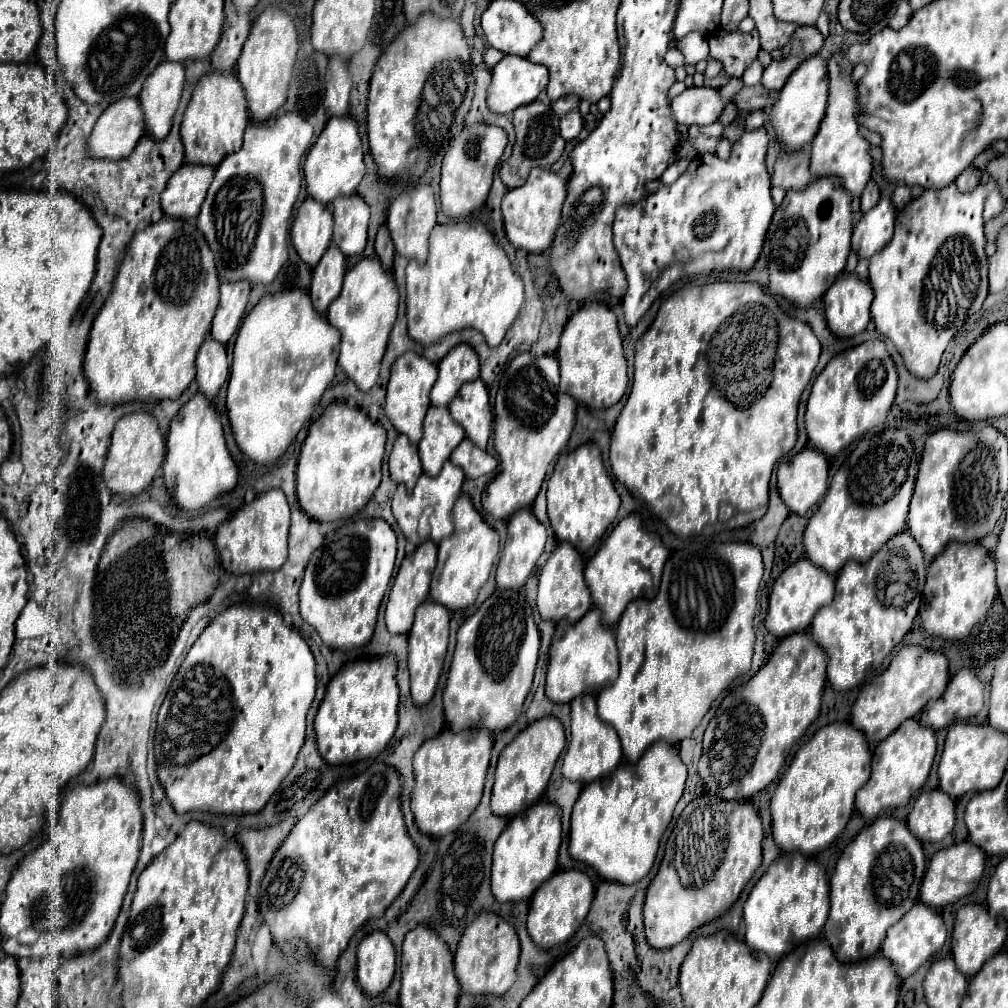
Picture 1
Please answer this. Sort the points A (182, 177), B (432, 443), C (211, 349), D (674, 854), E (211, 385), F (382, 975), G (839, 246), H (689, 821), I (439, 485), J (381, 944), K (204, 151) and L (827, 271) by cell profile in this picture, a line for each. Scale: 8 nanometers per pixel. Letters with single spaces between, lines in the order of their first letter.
A
B
C E
D H
F J
G L
I
K

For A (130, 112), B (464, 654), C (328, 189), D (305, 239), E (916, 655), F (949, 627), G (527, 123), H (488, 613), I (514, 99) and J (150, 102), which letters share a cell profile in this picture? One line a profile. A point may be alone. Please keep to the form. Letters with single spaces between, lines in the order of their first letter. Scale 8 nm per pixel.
A
B H
C
D
E
F
G
I
J

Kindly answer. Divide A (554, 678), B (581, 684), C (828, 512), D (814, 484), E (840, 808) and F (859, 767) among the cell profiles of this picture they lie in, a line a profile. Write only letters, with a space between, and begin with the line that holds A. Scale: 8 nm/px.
A B
C
D
E F

